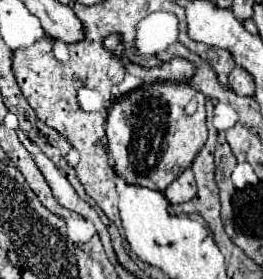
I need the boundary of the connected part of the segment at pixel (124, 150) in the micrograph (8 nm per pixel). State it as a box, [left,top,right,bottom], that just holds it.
[105,81,207,191]

